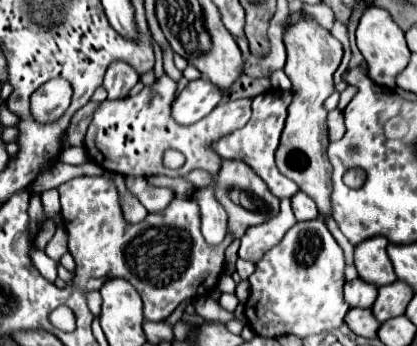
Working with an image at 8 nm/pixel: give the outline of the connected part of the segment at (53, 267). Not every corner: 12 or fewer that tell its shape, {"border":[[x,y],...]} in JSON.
{"border":[[33,250],[31,260],[49,282],[57,278],[57,262],[43,250]]}

